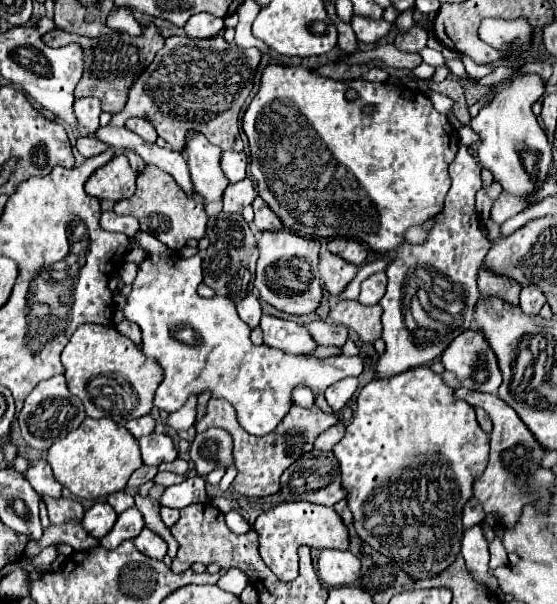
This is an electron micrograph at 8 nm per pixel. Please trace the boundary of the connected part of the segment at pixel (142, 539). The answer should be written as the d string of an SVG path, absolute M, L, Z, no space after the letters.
M147 527L133 539L133 543L141 553L145 553L153 559L163 559L165 553L167 553L167 543L159 535L149 531Z

